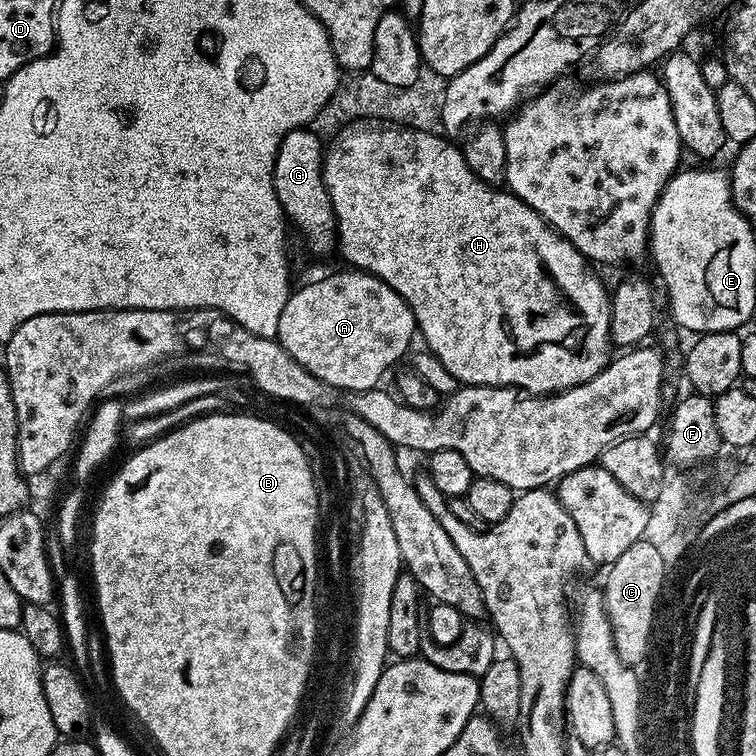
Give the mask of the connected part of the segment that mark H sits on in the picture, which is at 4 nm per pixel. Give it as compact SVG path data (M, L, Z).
M356 120L353 124L345 124L335 136L331 137L330 143L327 145L324 154L324 181L328 187L332 209L336 215L338 252L341 252L341 254L352 263L349 265L351 265L353 269L368 272L371 276L380 277L382 282L386 282L386 286L390 286L408 303L416 319L419 335L421 337L424 335L423 347L435 355L442 366L444 366L446 370L449 371L449 374L461 385L483 386L486 388L521 388L524 392L531 392L538 396L546 396L553 392L564 392L566 389L578 386L582 382L590 382L590 378L594 378L609 364L610 357L614 352L612 335L610 334L610 310L612 309L612 301L610 299L609 289L607 287L604 289L603 282L592 273L592 271L594 271L593 265L561 232L557 232L555 228L550 227L533 208L526 206L526 202L522 202L515 194L505 190L503 187L482 182L482 178L478 178L478 174L474 174L474 170L470 170L470 166L466 166L466 158L464 157L463 151L461 151L455 143L445 139L443 135L437 134L435 131L423 132L417 128L405 128L402 124L388 124L386 126L383 120Z

